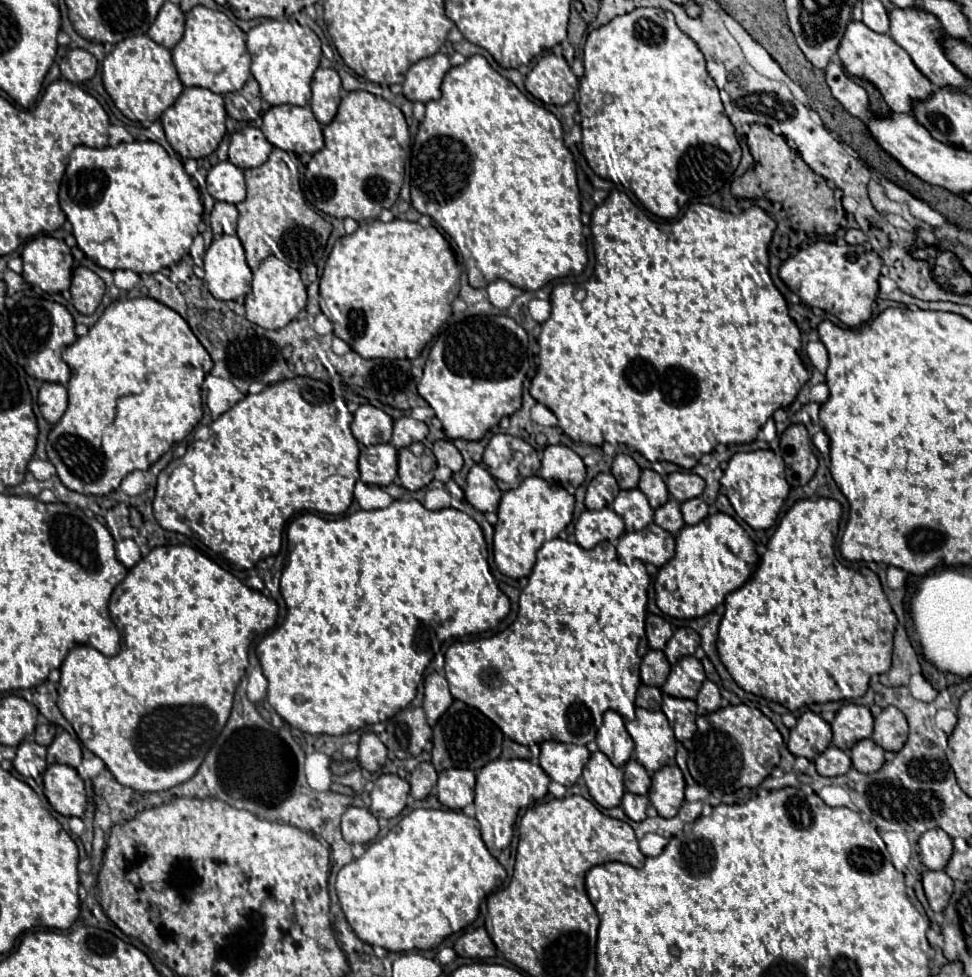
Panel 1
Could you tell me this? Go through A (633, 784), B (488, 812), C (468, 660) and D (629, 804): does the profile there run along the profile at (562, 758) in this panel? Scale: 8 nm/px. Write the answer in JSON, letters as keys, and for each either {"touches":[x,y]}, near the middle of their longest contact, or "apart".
{"A":"apart","B":{"touches":[544,770]},"C":{"touches":[563,742]},"D":"apart"}

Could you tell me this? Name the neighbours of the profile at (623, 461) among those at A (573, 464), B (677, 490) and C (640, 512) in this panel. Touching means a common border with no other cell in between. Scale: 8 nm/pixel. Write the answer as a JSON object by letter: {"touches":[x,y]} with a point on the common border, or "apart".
{"A":"apart","B":"apart","C":{"touches":[629,488]}}

